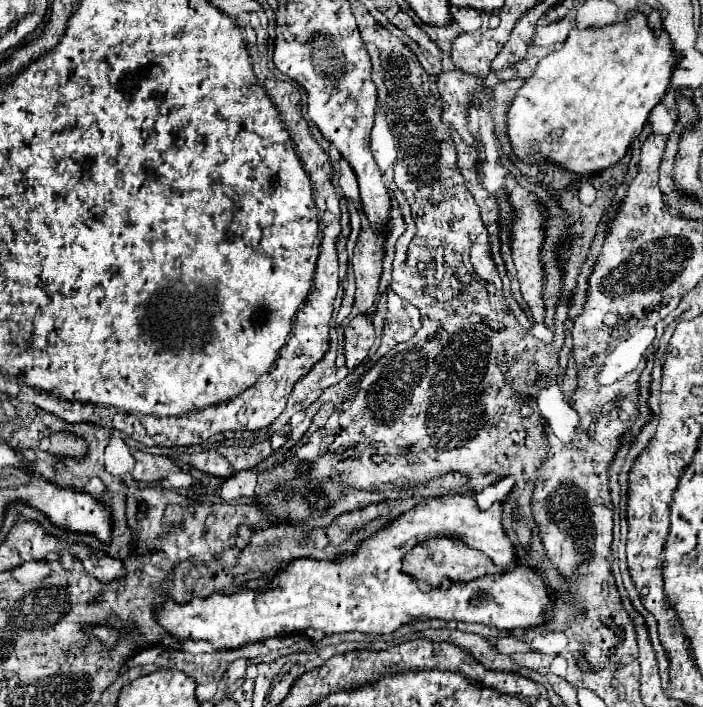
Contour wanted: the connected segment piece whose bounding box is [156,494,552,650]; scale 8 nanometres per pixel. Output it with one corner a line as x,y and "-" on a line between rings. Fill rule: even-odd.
442,496
442,498
428,498
426,502
418,504
414,510
402,514
386,528
378,530
372,538
368,538
356,554
344,554
336,562
322,562
322,560
294,560
290,566
284,568
284,572
278,574
278,588
270,588
266,592
252,592
242,590
232,596
212,594
208,598
194,598
188,604
172,604
160,608
156,618
166,630
180,642
184,640
206,640
216,650
220,648
238,648
244,642
256,642
266,640
272,636
290,636
300,634
306,628
322,630
324,634
336,634
336,632
366,632
366,634
388,634
400,628
402,624
408,624
412,620
428,620
428,618
440,618
440,620
460,620
460,622
480,622
486,626
496,626
500,630
516,630
516,628
530,628
530,626
544,626
546,612
552,604
550,594
544,588
544,582
538,572
532,568
518,564
514,558
514,546
508,540
504,528
502,528
502,502
496,502
490,510
482,512
478,510
474,496
-
438,536
452,536
462,540
474,550
484,552
496,566
504,568
504,574
494,576
482,576
478,580
470,582
452,582
450,588
430,588
422,592
418,588
418,582
412,580
408,574
402,572
402,558
404,552
414,548
416,544
438,538

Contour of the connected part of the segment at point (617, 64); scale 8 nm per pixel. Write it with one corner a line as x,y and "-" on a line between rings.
636,12
624,22
614,22
602,30
574,28
560,50
542,58
534,74
518,88
512,106
506,110
506,132
512,154
532,164
536,156
578,176
596,174
620,162
630,144
642,132
652,108
664,98
676,64
676,52
664,30
658,38
648,28
646,14

